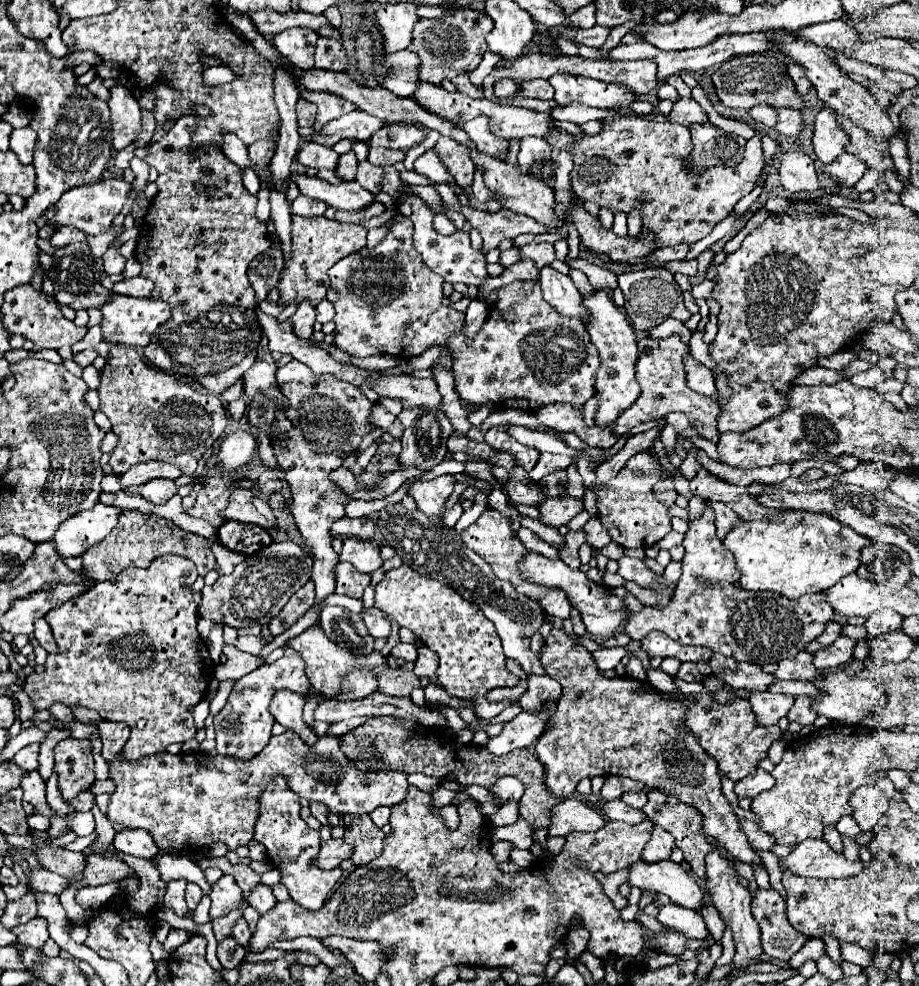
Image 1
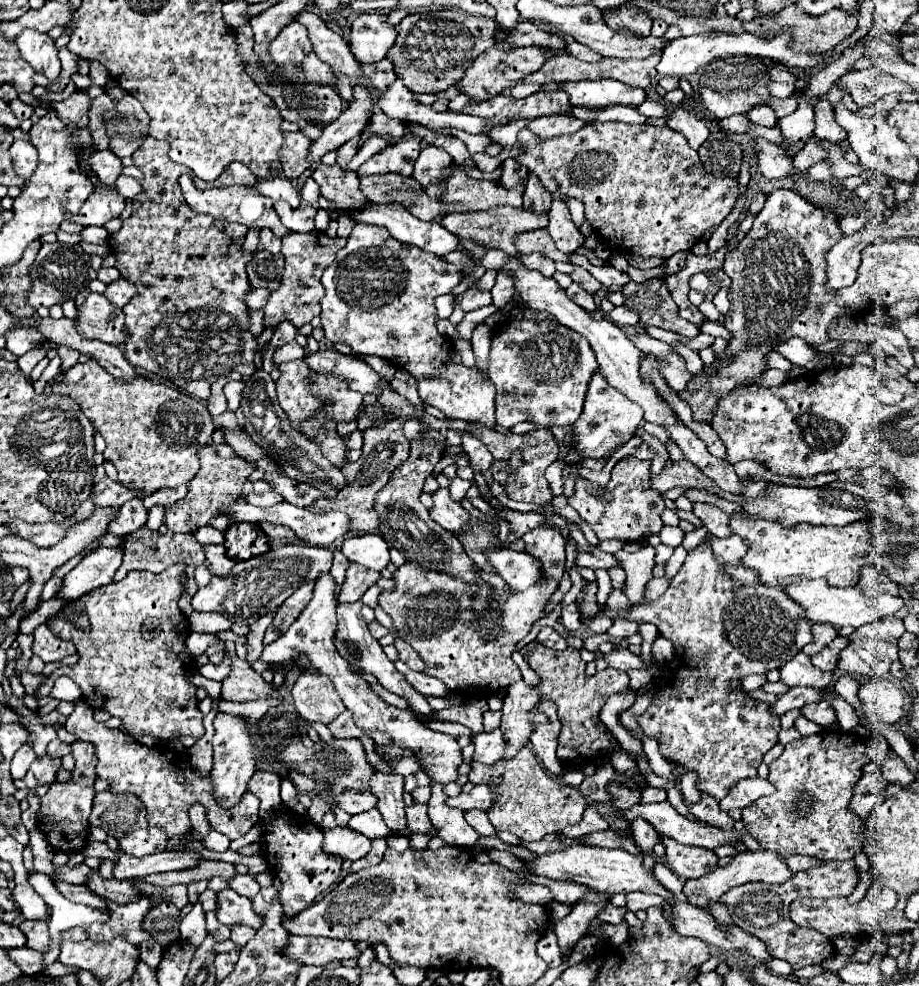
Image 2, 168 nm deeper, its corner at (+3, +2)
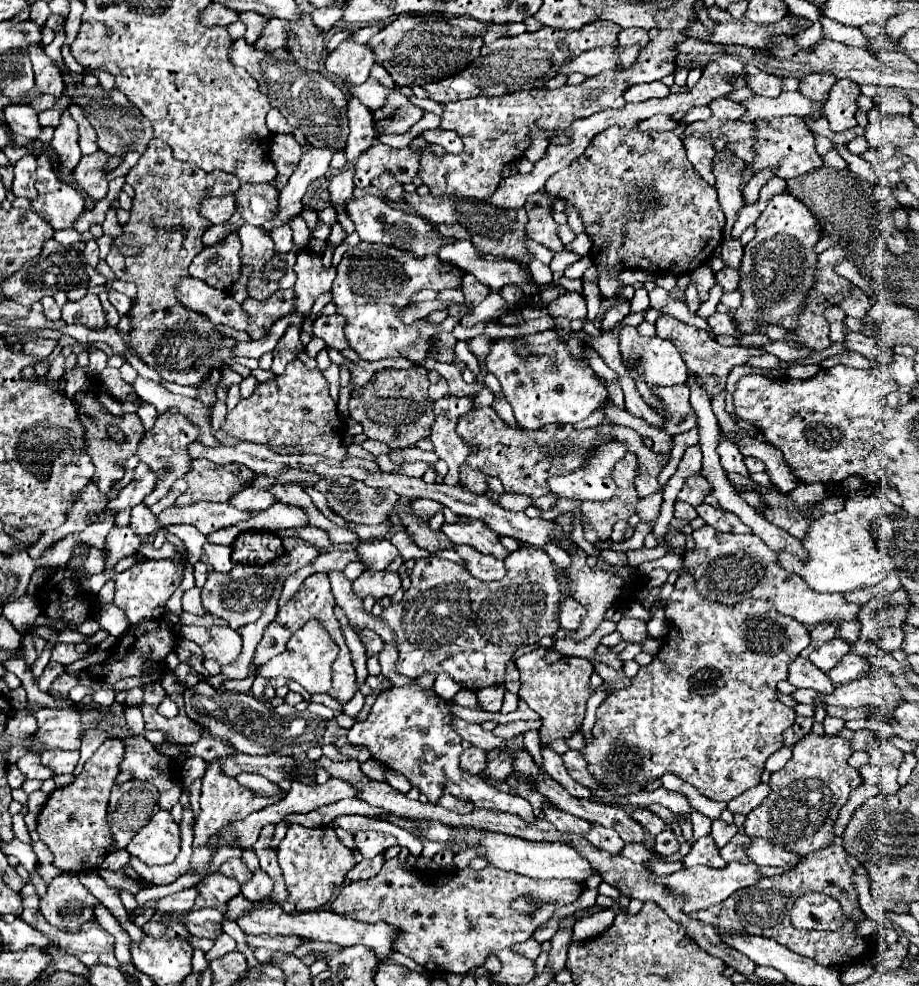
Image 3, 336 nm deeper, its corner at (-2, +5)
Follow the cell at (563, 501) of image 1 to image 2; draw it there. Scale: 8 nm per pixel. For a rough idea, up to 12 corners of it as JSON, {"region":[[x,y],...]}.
{"region":[[535,527],[541,581],[479,587],[405,563],[379,605],[451,693],[521,679],[511,655],[565,573]]}

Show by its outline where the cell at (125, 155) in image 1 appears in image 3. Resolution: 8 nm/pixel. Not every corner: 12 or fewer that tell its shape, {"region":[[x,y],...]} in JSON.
{"region":[[110,154],[82,156],[76,186],[92,200],[108,194]]}

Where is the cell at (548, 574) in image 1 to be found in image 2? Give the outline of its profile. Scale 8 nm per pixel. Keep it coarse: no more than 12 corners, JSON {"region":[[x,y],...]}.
{"region":[[507,547],[489,549],[489,563],[511,589],[541,579],[535,557]]}

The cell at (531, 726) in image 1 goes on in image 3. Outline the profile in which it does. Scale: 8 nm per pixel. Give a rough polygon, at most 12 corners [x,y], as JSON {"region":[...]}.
{"region":[[470,746],[460,756],[460,766],[470,774],[486,768],[486,750]]}

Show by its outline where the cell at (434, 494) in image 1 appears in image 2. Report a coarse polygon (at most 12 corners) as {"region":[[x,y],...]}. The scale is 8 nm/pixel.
{"region":[[449,489],[433,493],[433,521],[453,535],[469,527],[469,513]]}

